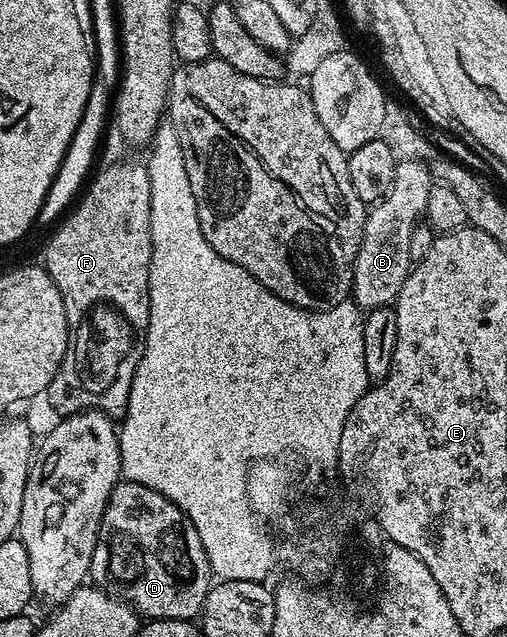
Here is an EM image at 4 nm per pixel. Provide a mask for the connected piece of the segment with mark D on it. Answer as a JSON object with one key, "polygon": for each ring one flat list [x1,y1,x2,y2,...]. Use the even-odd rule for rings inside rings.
{"polygon":[[124,480,113,487,113,495,109,498,105,515,101,517,101,531,97,533,97,547,91,560,91,578,100,589,111,591,113,597,129,603,138,615,149,620,196,619,209,587,215,582,207,552,203,552,203,540,199,540,199,532,188,516,174,502,167,500,167,496,143,484]]}

